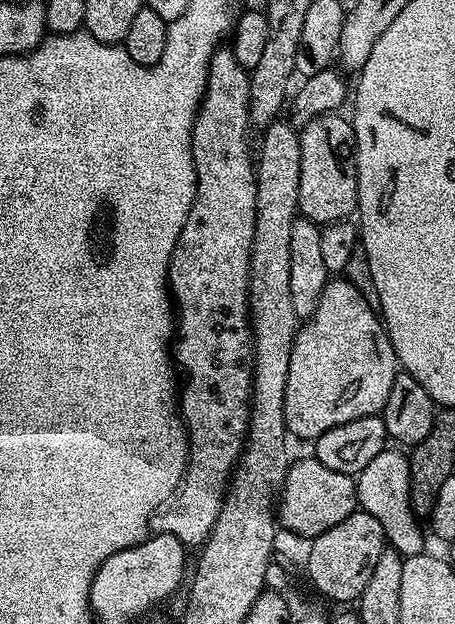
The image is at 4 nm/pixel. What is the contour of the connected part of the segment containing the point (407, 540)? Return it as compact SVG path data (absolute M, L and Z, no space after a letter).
M385 450L369 462L355 477L356 503L363 511L370 513L384 531L384 539L391 548L407 558L421 555L424 548L424 532L420 529L421 521L410 502L410 466L405 453Z

